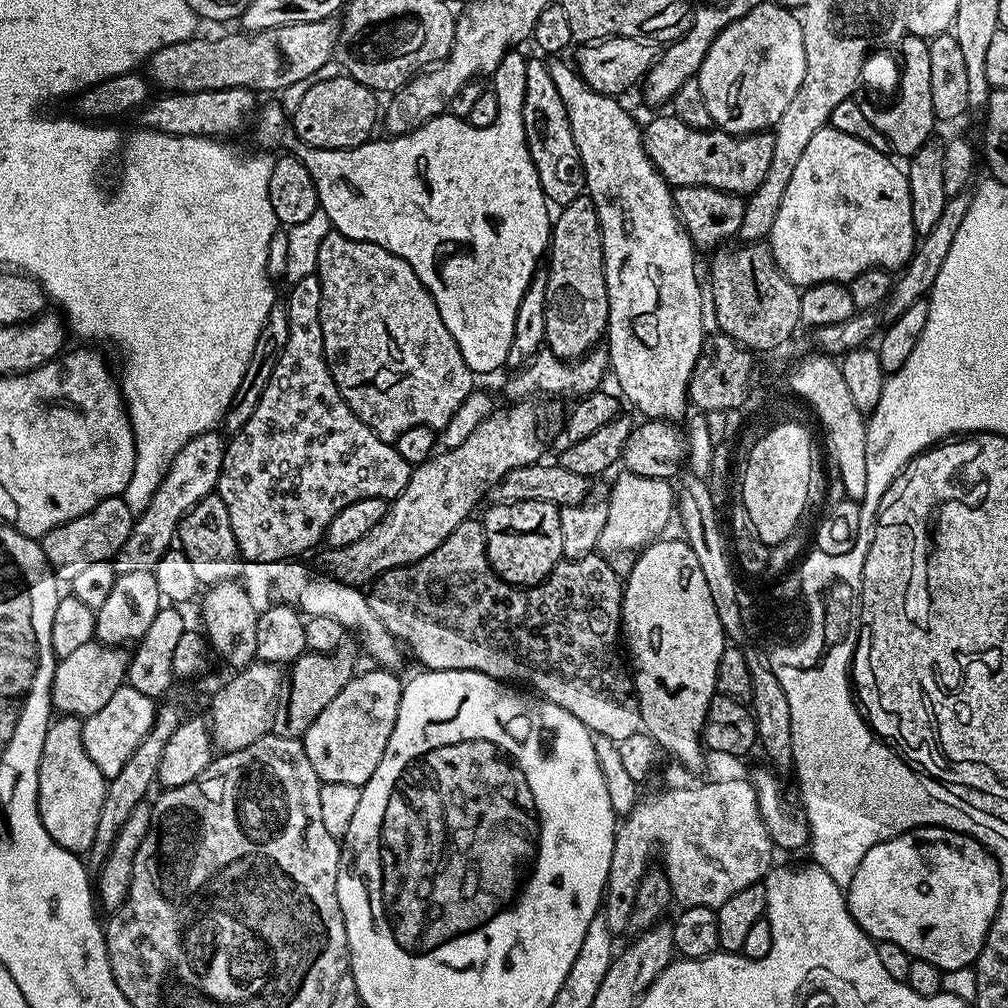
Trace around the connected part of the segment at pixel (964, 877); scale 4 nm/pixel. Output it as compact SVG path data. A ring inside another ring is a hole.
M913 828L911 832L903 832L886 842L878 842L878 846L870 846L862 862L858 862L858 870L854 870L854 882L850 882L846 895L848 909L854 922L858 922L858 926L867 936L871 936L877 942L894 942L894 946L902 946L902 950L906 950L906 954L913 960L925 960L938 966L941 972L948 972L975 965L980 957L980 951L984 949L984 943L988 937L990 922L1000 905L1001 887L1000 863L993 858L989 849L977 842L974 837L969 836L967 832L961 832L955 828Z

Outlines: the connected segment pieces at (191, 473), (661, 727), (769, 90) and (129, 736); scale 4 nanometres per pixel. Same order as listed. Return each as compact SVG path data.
M211 430L198 434L186 442L182 450L178 450L176 457L168 463L158 490L150 498L150 506L146 506L146 510L139 512L133 519L130 534L114 557L117 573L150 570L158 558L162 558L162 554L173 547L185 514L202 502L202 498L217 491L225 447L225 437L219 431Z
M683 538L664 539L653 540L639 553L640 557L637 555L633 559L632 569L623 581L620 605L622 636L625 641L628 639L634 668L636 663L634 683L643 731L650 733L660 743L661 749L667 755L669 752L678 763L696 768L706 757L702 743L704 719L712 697L717 695L718 662L726 647L726 637L722 622L718 622L718 610L714 610L706 577L702 574L702 566L698 566L694 550L690 550L688 541Z
M762 2L721 30L714 38L698 73L713 125L719 131L729 132L735 137L775 128L778 118L782 118L786 106L790 106L790 101L794 99L794 94L798 94L802 78L806 78L806 46L802 42L800 18L795 11L782 7L778 2Z
M122 686L114 690L110 702L98 710L98 714L90 714L82 720L82 746L86 746L86 754L90 754L90 762L102 770L106 778L111 778L126 766L130 754L138 748L138 742L150 734L150 726L154 726L154 718L158 704L155 699L142 694L133 688Z

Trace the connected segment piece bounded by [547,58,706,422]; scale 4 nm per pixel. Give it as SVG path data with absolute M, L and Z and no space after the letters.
M552 58L547 61L550 70L550 79L558 89L558 95L562 98L562 106L566 106L566 118L570 118L570 134L574 134L574 146L578 146L578 154L582 158L584 167L584 187L586 195L592 199L598 214L600 223L600 233L602 234L602 254L604 255L604 273L606 274L606 290L608 291L608 331L606 333L606 347L608 350L608 362L611 375L616 375L616 384L620 387L619 395L625 401L629 400L638 411L641 417L653 420L666 420L669 422L683 421L690 408L688 398L688 383L690 374L700 357L700 351L706 339L704 332L704 312L706 316L706 292L700 289L700 280L696 277L696 255L697 249L694 247L688 233L684 231L680 217L677 213L674 202L672 201L672 188L664 176L650 162L650 158L644 149L644 137L641 125L636 125L636 120L623 108L621 102L615 96L607 96L598 90L594 90L581 78L571 63L568 64L564 58Z

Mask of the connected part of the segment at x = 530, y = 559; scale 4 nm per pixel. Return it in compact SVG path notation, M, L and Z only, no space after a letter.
M510 502L509 504L492 504L489 512L482 516L484 533L486 534L486 550L488 561L493 570L507 584L531 586L540 584L554 570L554 566L564 559L562 550L562 522L560 508L550 502Z

